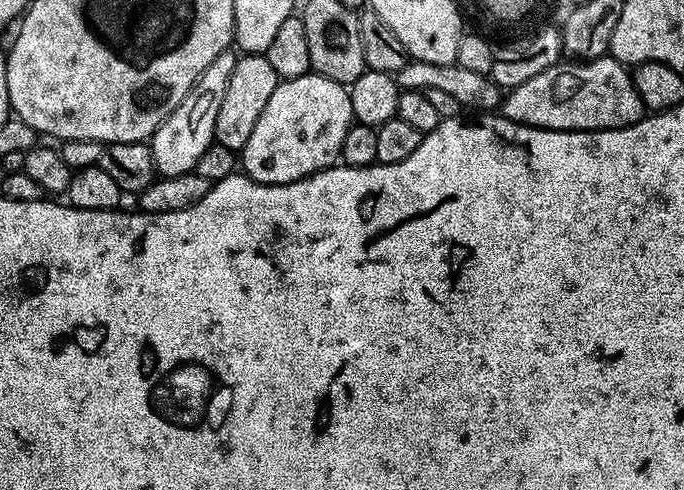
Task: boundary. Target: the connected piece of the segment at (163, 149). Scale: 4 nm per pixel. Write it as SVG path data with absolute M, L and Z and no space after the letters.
M232 50L218 54L218 58L214 58L210 66L206 66L190 94L186 94L182 103L160 123L158 130L150 138L156 171L160 176L177 176L193 171L198 158L202 158L202 154L206 154L206 150L213 144L218 106L222 106L226 85L230 82L230 74L234 74L237 59L237 53Z

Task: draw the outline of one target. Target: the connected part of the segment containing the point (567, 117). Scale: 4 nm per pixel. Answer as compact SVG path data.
M605 54L587 62L561 62L555 68L542 70L542 74L534 74L530 82L522 82L522 86L511 89L503 97L502 115L515 124L552 128L555 132L605 132L637 124L644 119L646 109L642 98L638 98L638 90L634 90L631 71Z

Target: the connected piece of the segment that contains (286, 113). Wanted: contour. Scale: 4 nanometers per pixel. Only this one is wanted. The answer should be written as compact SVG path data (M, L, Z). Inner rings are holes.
M315 74L281 80L242 150L243 175L260 184L289 184L331 168L340 160L342 138L353 123L345 85Z

